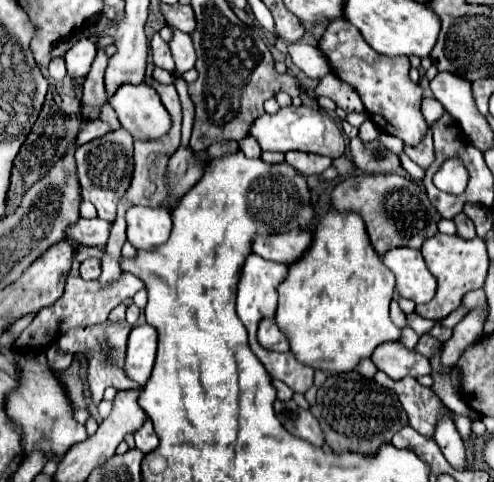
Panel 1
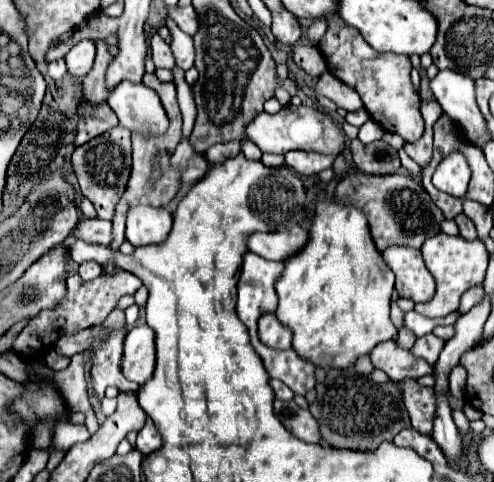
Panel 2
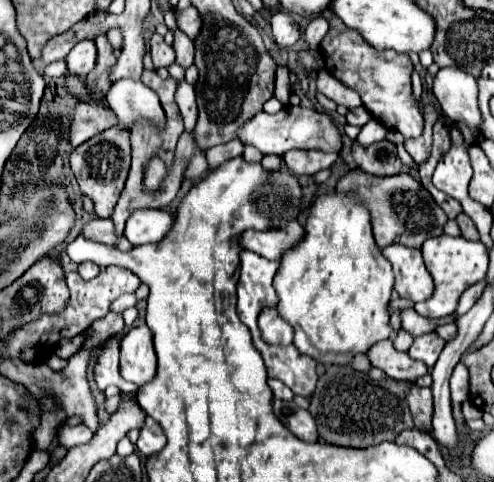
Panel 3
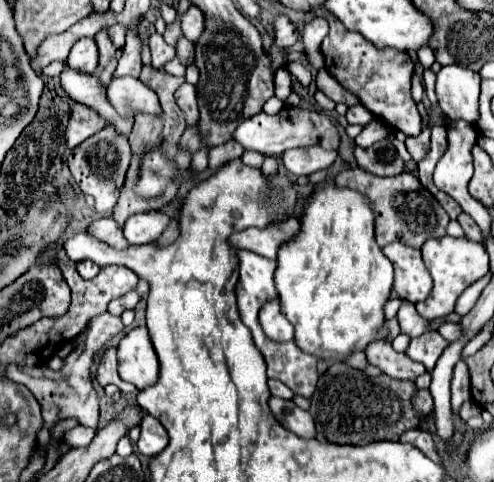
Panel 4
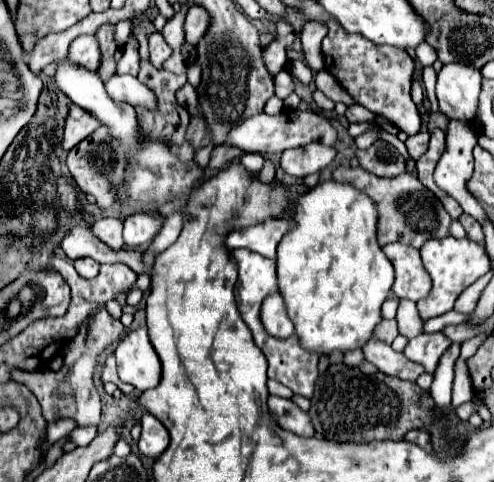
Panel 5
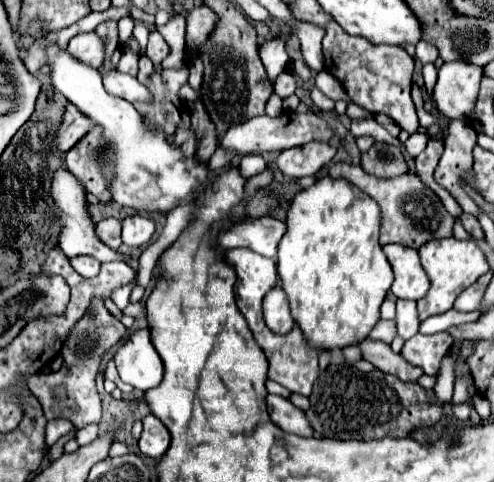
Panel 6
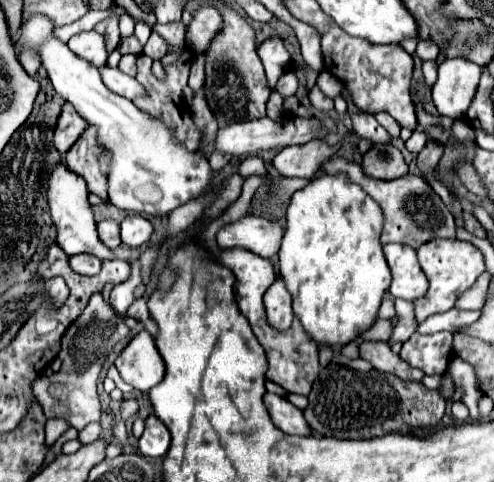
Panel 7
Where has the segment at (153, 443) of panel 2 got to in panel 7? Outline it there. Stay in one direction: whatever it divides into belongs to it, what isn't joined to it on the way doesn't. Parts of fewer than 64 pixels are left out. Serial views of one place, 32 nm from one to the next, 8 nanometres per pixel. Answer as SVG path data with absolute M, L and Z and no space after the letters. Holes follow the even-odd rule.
M148 416L144 420L144 434L140 436L140 452L142 456L164 456L170 446L170 432L168 428L156 418Z

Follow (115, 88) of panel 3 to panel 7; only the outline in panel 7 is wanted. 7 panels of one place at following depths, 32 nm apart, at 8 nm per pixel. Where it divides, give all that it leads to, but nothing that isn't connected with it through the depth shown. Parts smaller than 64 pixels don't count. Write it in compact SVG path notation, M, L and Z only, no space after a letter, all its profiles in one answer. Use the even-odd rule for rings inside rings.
M102 66L100 68L100 74L102 74L102 80L104 80L104 84L106 84L106 88L110 92L114 92L118 96L124 96L128 100L134 100L138 96L144 96L144 86L136 78L120 72L118 68Z

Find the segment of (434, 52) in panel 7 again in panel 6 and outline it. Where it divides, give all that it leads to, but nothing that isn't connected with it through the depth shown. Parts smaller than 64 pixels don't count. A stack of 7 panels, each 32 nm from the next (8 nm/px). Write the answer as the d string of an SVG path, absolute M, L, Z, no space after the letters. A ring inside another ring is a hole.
M420 41L416 45L415 56L422 64L434 63L439 57L438 50L433 45L426 45L424 41Z

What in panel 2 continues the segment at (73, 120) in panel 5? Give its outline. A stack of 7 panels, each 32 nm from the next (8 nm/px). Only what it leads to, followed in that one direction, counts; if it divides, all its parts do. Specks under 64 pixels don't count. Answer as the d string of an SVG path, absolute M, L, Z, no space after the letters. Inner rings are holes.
M82 102L78 108L78 132L74 138L74 144L86 144L88 140L108 132L110 128L116 128L118 120L116 114L112 112L112 108L108 108L108 104L100 104L94 106Z

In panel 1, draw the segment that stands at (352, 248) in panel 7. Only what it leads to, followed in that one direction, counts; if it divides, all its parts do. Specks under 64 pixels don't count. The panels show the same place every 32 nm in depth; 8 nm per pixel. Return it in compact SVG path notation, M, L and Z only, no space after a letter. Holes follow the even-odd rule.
M332 208L318 220L312 246L308 252L288 266L286 280L278 286L280 302L276 312L276 324L288 338L290 352L298 362L322 370L322 372L352 372L362 358L370 358L376 346L384 342L398 342L400 328L396 328L388 316L388 306L394 294L394 274L376 256L366 230L364 220L356 212L334 212Z

